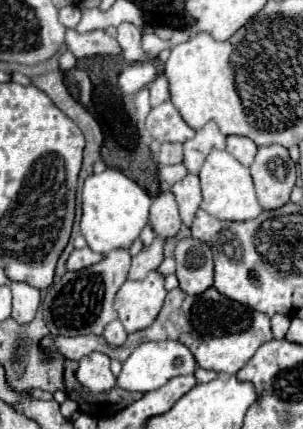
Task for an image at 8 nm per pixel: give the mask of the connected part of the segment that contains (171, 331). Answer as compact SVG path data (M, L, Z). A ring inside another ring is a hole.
M214 287L206 289L202 295L188 295L180 289L172 289L166 297L166 303L158 315L158 319L142 331L136 331L132 335L128 335L128 341L120 347L112 347L104 341L104 337L98 335L78 335L78 337L56 337L56 335L48 335L42 341L42 347L46 349L56 349L60 351L66 359L82 359L84 355L90 355L92 351L100 351L104 355L108 355L110 359L118 359L118 361L126 361L130 357L130 353L144 341L180 341L182 345L186 345L198 367L202 369L212 369L216 373L238 373L248 359L256 353L256 349L266 343L272 341L272 331L270 331L270 321L264 313L260 311L252 311L224 295L220 295Z

